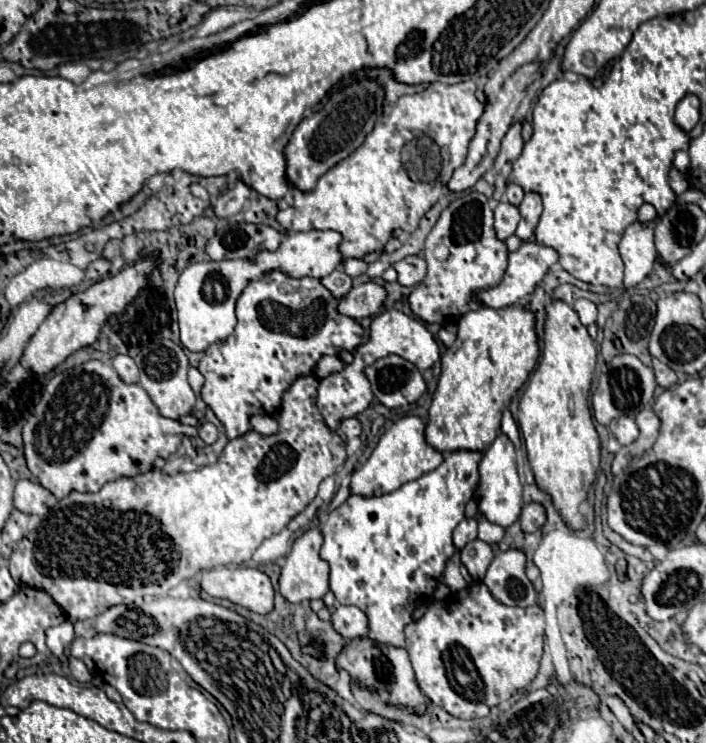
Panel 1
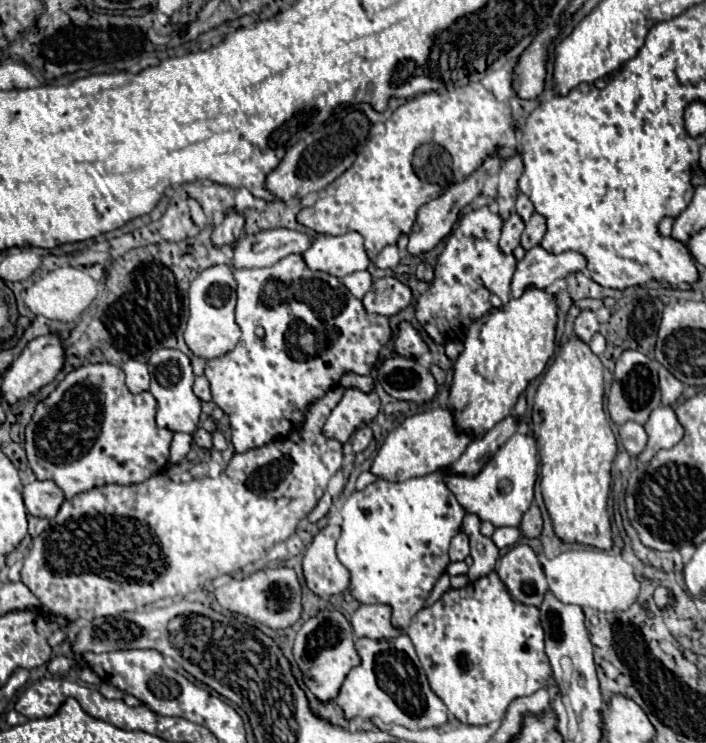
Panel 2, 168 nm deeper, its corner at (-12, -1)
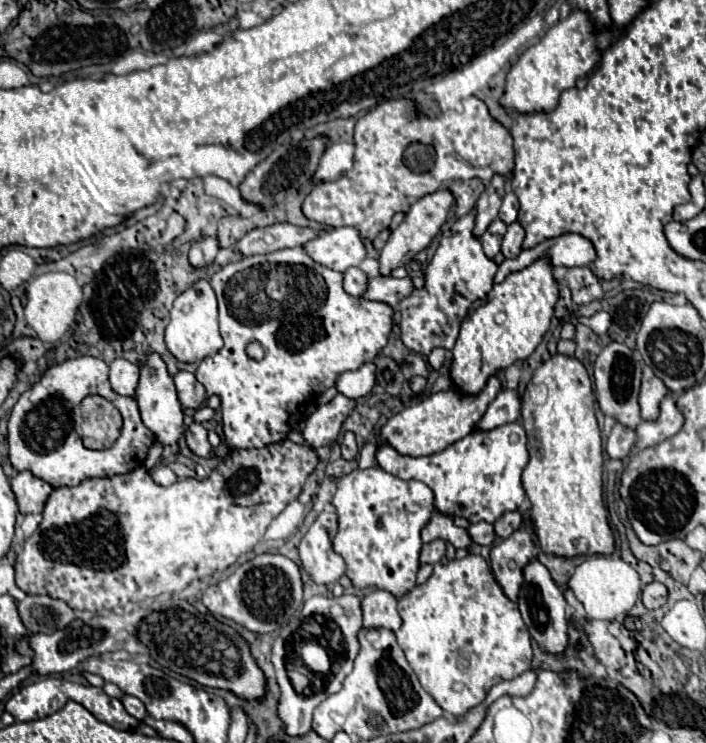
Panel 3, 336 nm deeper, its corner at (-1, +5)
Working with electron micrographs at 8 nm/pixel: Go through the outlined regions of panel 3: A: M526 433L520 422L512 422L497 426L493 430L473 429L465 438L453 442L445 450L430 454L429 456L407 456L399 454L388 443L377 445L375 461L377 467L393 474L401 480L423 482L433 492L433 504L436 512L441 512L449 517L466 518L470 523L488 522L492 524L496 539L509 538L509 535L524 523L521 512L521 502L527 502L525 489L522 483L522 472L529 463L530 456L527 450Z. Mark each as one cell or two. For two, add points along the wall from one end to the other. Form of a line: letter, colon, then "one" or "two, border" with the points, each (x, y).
A: two, border (520, 510), (505, 511), (492, 525)

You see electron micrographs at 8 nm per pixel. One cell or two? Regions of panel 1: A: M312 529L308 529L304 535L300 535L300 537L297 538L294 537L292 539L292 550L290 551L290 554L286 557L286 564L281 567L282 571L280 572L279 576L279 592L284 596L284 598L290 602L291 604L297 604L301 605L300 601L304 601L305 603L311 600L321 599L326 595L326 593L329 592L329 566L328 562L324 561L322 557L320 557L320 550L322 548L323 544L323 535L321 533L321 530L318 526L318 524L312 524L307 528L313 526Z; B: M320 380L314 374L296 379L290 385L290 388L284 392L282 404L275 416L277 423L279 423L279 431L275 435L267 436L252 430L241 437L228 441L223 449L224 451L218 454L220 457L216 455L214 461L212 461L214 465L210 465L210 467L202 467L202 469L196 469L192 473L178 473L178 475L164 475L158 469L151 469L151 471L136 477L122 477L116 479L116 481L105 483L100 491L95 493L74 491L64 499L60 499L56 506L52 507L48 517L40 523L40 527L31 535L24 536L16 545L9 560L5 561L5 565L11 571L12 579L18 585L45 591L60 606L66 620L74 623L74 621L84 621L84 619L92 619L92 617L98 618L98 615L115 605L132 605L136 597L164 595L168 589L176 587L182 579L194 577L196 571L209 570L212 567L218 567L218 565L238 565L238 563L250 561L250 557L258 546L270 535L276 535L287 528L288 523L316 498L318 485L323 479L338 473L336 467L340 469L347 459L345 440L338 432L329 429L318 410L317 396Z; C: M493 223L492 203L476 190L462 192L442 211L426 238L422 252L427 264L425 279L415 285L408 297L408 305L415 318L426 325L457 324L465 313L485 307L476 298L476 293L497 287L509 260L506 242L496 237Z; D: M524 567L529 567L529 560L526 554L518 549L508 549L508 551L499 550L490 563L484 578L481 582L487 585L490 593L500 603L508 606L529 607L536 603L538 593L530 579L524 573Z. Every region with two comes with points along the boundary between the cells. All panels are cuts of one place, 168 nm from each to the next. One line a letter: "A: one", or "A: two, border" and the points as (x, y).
A: one
B: one
C: one
D: one

